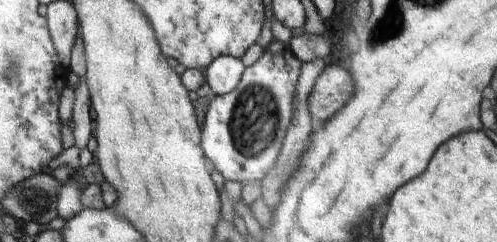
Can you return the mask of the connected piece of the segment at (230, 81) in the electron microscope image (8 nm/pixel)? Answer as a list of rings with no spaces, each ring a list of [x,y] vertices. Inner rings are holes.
[[[225,55],[215,59],[204,71],[205,81],[214,92],[213,96],[231,92],[239,84],[245,69],[241,58]]]

